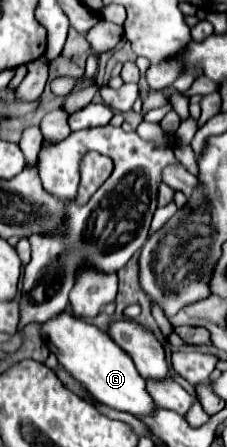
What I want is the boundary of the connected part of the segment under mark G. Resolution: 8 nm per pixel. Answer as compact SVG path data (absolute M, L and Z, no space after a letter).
M66 311L60 313L60 317L50 319L42 325L42 331L48 339L50 351L56 353L58 363L76 379L80 381L98 401L106 403L112 409L132 413L136 417L154 415L158 405L154 403L152 395L146 389L146 381L140 377L138 369L134 367L134 361L130 355L120 349L108 333L100 331L98 327L80 321L74 315L68 315Z

